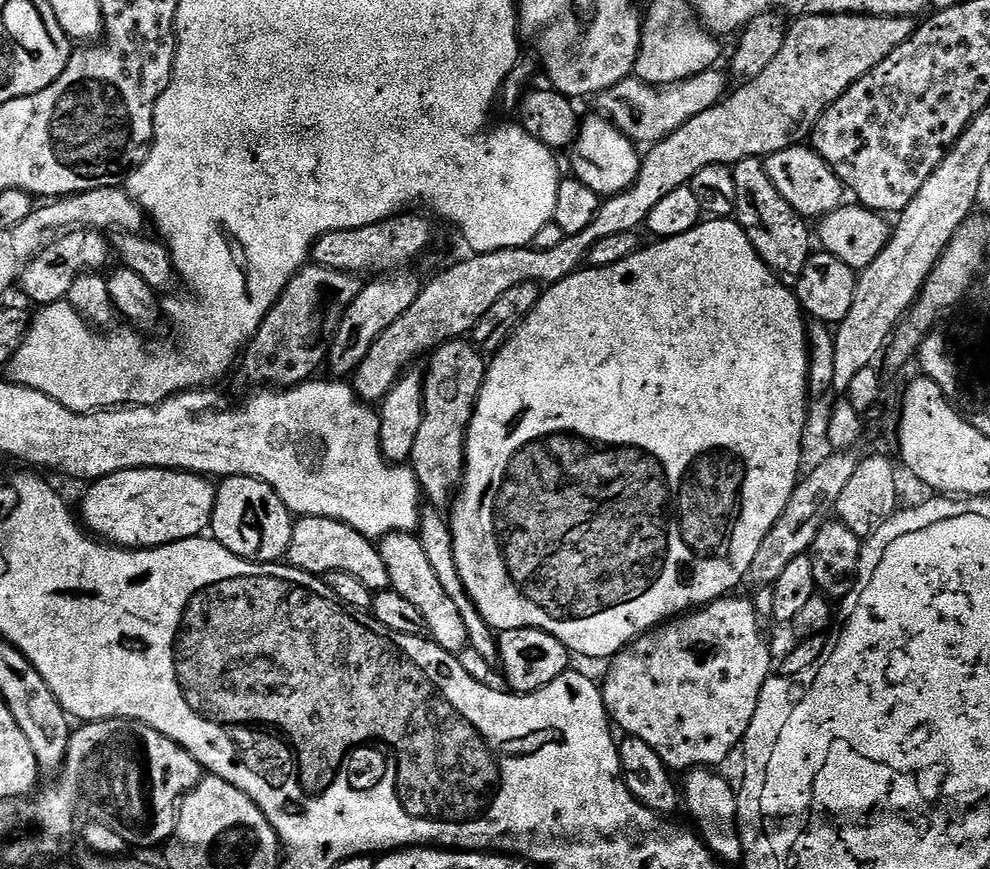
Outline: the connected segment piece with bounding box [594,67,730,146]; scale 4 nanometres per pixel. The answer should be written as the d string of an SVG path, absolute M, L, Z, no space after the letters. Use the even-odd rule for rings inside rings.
M719 67L708 68L694 78L686 78L677 84L663 86L629 78L618 82L618 86L610 86L610 90L601 92L595 97L595 111L629 136L633 144L651 146L659 140L664 140L671 132L676 132L678 126L690 122L690 118L702 114L702 110L710 110L725 99L729 91L730 76L727 71L724 71L725 73L720 71Z

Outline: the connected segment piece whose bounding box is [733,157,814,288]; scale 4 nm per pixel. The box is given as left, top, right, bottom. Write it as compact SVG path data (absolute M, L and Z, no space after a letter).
M759 157L740 160L733 167L733 172L738 195L734 213L737 223L750 238L755 252L766 262L767 268L784 285L794 288L814 250L814 236L810 234L807 219L797 214L782 198Z

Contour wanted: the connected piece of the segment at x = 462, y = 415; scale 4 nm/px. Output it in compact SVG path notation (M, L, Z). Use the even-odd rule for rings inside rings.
M457 338L445 340L431 353L432 361L428 364L428 373L423 373L424 382L424 417L422 427L418 429L418 438L414 438L414 450L410 467L420 483L423 497L429 505L444 510L455 501L458 489L464 482L464 448L468 444L468 427L472 425L472 415L476 409L476 400L484 385L486 356L471 339Z

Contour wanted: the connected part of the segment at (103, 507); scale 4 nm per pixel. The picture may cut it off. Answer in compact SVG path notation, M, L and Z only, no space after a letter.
M135 468L103 476L91 485L84 496L79 515L91 535L121 548L161 548L179 540L204 536L209 531L216 505L217 485L207 476L174 468Z

